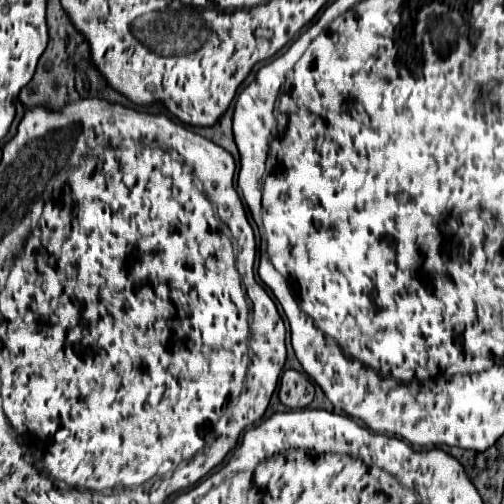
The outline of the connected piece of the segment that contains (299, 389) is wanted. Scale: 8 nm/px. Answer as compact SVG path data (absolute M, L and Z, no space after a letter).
M285 371L281 375L279 399L291 409L305 409L315 397L315 385L299 371Z

